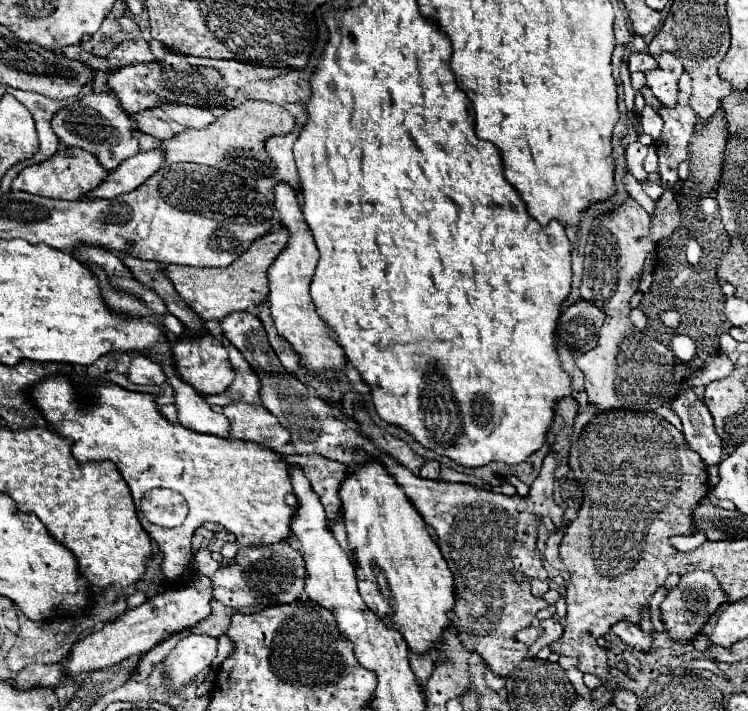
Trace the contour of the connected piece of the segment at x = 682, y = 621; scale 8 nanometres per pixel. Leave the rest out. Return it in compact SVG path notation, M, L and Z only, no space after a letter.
M691 572L681 576L679 584L673 590L667 590L665 600L659 604L659 618L665 626L665 632L677 644L689 644L693 636L701 632L701 628L709 622L709 618L717 612L721 604L727 602L727 594L723 594L719 580L711 572Z

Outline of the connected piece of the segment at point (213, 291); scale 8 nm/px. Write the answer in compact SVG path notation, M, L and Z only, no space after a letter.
M281 228L279 232L271 232L257 242L251 244L251 248L237 258L227 268L187 268L187 266L165 266L165 274L175 284L175 290L179 296L203 318L203 320L221 320L229 316L231 312L239 310L255 310L259 304L267 302L269 294L269 280L267 270L271 262L285 250L289 240L287 228Z

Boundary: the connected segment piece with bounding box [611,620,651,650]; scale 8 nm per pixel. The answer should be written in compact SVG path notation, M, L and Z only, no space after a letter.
M623 620L623 622L617 622L613 624L613 634L617 634L625 644L631 644L631 646L637 646L637 648L643 648L643 650L649 650L651 646L651 634L643 632L639 624L633 624L629 620Z

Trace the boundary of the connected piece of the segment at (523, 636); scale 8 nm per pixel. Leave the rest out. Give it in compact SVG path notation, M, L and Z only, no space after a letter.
M529 626L529 628L519 630L515 638L517 638L519 642L523 642L523 644L531 646L531 644L535 644L535 640L537 640L541 634L543 634L543 628L539 628L539 626Z

